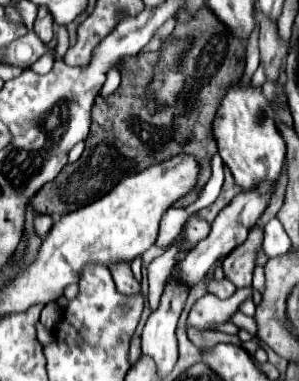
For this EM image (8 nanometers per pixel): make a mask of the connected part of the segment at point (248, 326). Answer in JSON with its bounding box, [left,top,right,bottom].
[231,311,257,335]

